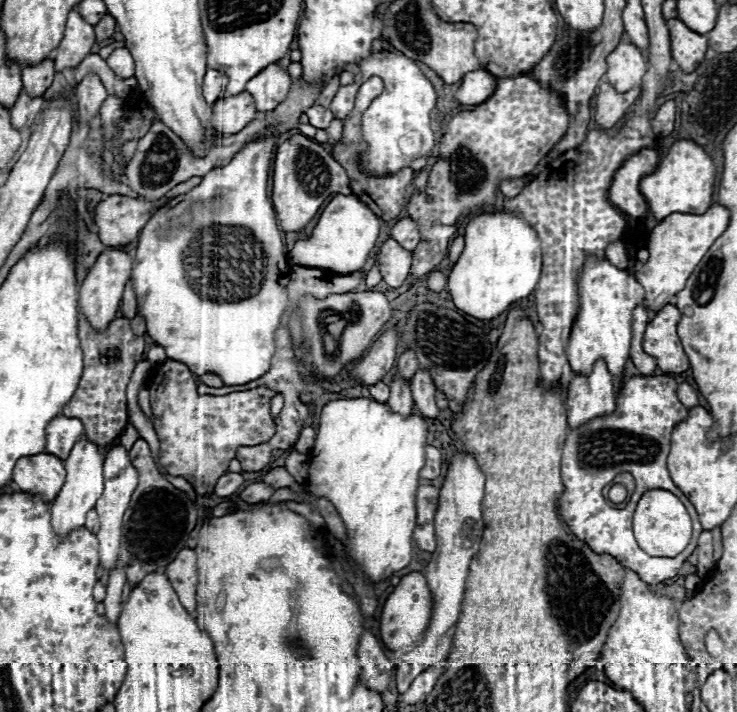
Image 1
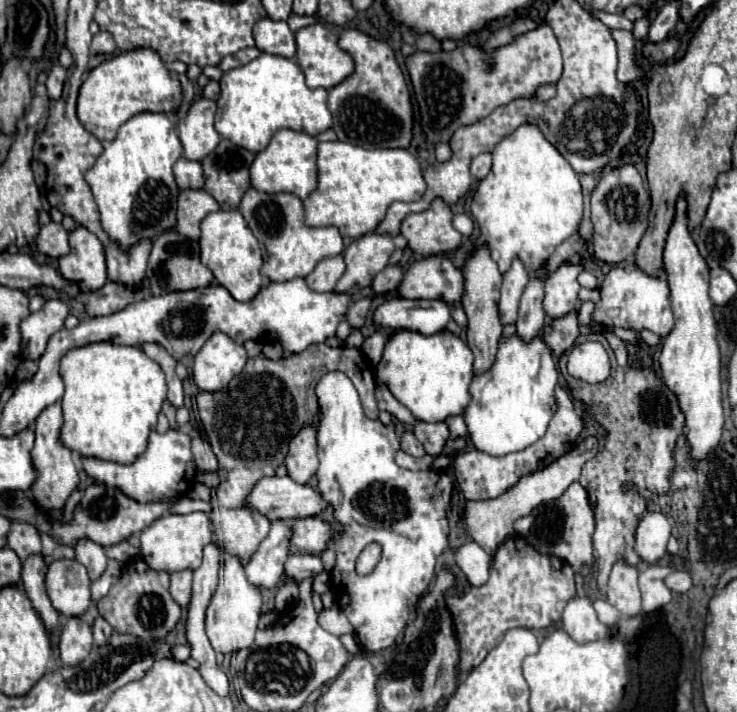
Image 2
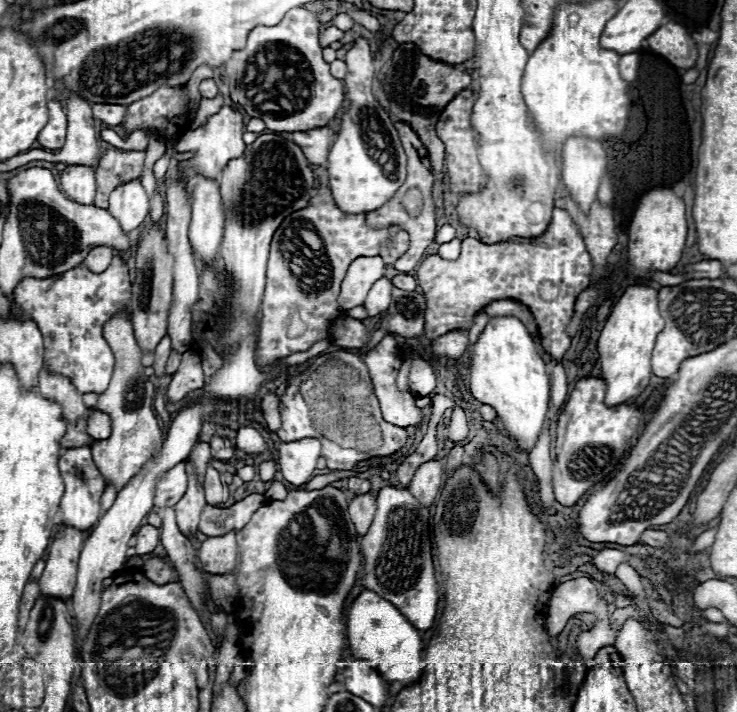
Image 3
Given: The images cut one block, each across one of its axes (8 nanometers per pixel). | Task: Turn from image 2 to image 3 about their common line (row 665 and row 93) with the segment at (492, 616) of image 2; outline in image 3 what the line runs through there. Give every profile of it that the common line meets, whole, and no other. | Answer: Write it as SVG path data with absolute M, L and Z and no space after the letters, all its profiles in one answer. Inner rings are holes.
M474 88L462 90L444 108L444 112L440 114L440 120L436 124L436 134L446 146L446 160L444 160L446 172L448 172L446 186L452 194L474 194L474 192L480 192L488 182L488 176L486 176L486 172L482 170L482 166L478 164L478 158L476 158L476 136L478 134L474 132L472 120L470 120L476 98L478 98L478 90L474 90Z

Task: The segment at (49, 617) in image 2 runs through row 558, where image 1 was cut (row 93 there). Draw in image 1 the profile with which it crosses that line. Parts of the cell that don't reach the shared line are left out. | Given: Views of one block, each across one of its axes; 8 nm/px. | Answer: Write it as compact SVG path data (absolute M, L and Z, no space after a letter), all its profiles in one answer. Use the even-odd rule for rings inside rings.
M44 60L40 64L22 68L22 84L28 96L36 98L42 96L46 92L46 88L52 84L54 78L54 62L52 60Z

